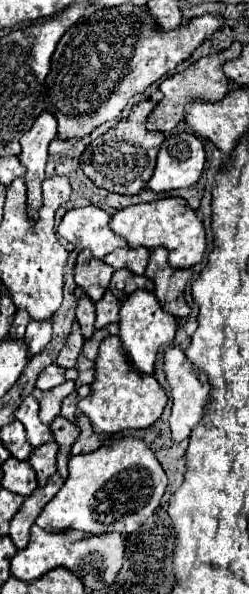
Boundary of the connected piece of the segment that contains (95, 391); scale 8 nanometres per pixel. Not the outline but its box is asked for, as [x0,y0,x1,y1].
[78,336,168,434]

